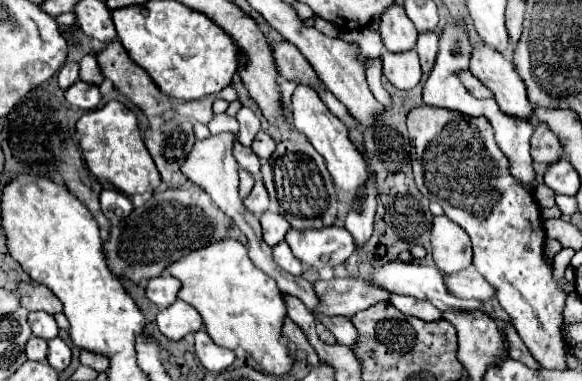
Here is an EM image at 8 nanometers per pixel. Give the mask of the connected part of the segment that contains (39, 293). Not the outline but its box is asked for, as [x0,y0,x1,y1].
[20,284,62,314]

